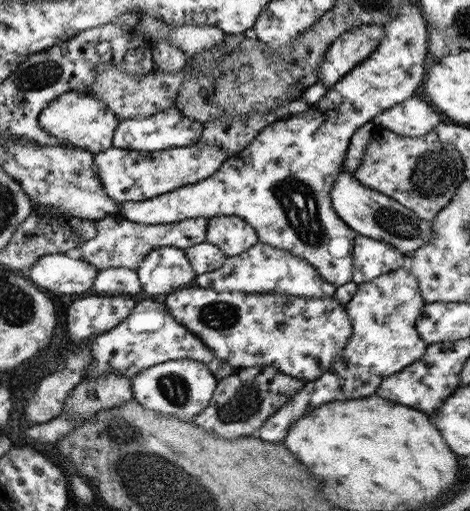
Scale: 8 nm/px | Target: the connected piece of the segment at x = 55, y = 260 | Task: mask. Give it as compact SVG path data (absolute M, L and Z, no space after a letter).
M49 254L31 266L27 276L48 292L88 295L93 294L98 270L90 263L66 254Z

